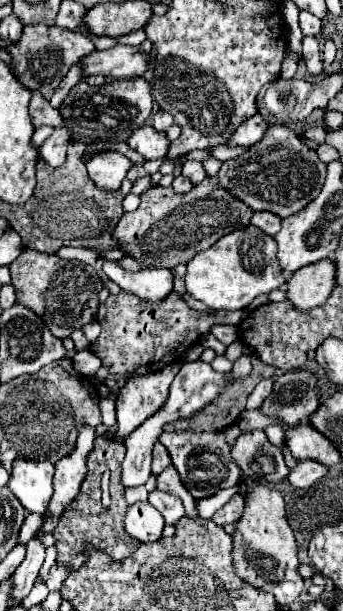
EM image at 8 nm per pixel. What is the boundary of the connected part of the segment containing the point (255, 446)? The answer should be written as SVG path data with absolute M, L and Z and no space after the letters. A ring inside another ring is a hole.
M263 431L241 433L233 445L233 459L255 483L281 483L289 475L279 447L271 445Z

